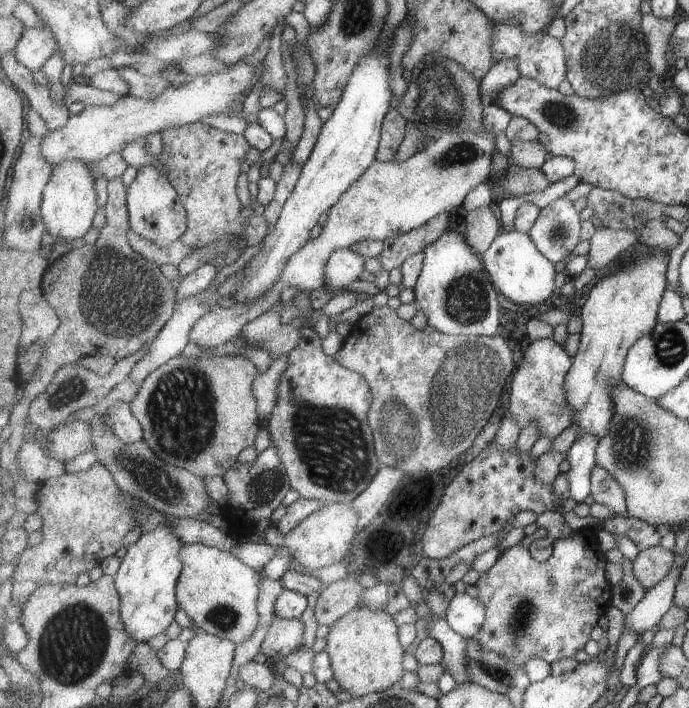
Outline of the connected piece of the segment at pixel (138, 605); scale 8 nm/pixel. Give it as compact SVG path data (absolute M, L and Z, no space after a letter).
M163 523L156 530L142 533L134 545L128 546L120 568L113 577L122 598L123 623L138 644L148 646L151 638L164 634L175 622L175 612L180 609L176 591L184 568L180 555L184 546L174 528Z

